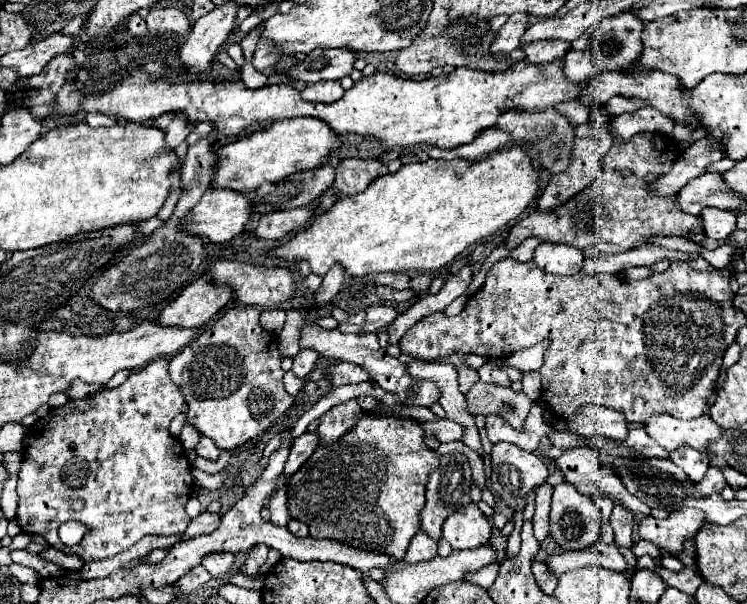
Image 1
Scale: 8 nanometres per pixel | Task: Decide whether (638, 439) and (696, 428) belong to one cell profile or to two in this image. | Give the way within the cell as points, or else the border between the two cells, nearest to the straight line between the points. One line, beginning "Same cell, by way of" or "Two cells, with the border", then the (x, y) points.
Two cells, with the border (645, 429), (647, 431), (647, 434), (651, 435), (652, 439), (654, 439), (654, 441), (656, 441), (658, 445), (665, 447), (670, 452)

